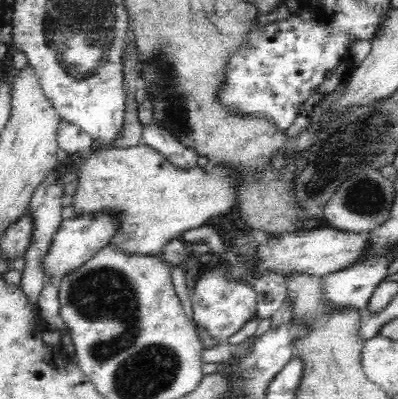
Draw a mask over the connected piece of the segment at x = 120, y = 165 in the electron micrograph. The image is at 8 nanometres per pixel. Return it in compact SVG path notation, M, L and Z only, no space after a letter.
M144 143L128 146L124 149L102 149L92 150L85 154L84 161L80 161L80 172L77 189L71 198L71 211L73 215L82 213L113 213L116 217L121 217L121 225L117 233L111 238L109 245L113 245L122 252L134 254L146 254L159 256L159 251L163 249L164 243L170 239L182 236L185 231L200 227L206 219L214 215L228 213L234 205L238 207L238 187L236 187L236 199L234 199L234 181L230 179L228 171L222 171L216 167L212 173L206 173L200 167L193 167L190 170L182 170L172 166L167 158L162 157L155 149Z

